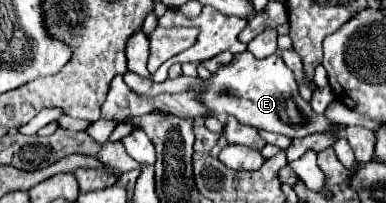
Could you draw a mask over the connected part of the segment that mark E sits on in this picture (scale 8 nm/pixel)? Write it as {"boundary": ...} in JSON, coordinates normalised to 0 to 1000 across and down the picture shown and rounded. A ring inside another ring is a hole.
{"boundary":[[[632,251],[622,271],[606,271],[606,300],[596,320],[580,320],[560,369],[549,369],[539,399],[523,389],[497,389],[497,379],[461,379],[461,389],[435,389],[425,409],[399,409],[378,379],[363,379],[342,350],[321,360],[326,419],[368,468],[409,468],[409,458],[451,458],[451,448],[477,448],[497,429],[497,409],[518,409],[518,488],[549,527],[554,567],[606,567],[622,606],[725,655],[741,675],[793,675],[808,655],[860,655],[870,606],[845,586],[839,567],[819,567],[803,527],[798,498],[788,498],[772,458],[772,409],[762,389],[762,360],[746,350],[725,271],[699,271],[689,291],[663,291],[653,261]],[[746,527],[767,527],[782,557],[782,606],[756,606],[746,576]]]}

